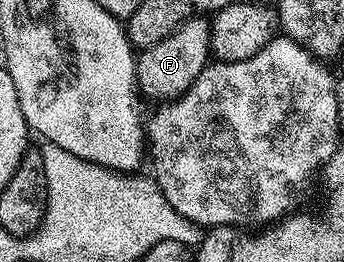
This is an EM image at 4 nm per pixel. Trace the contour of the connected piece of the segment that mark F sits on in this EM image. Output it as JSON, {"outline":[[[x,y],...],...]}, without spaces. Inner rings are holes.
{"outline":[[[206,17],[185,19],[175,31],[168,33],[168,37],[145,48],[136,59],[138,87],[143,92],[163,91],[166,97],[177,97],[189,89],[196,77],[200,77],[200,73],[208,66],[208,60],[211,58],[211,24],[211,20]]]}

